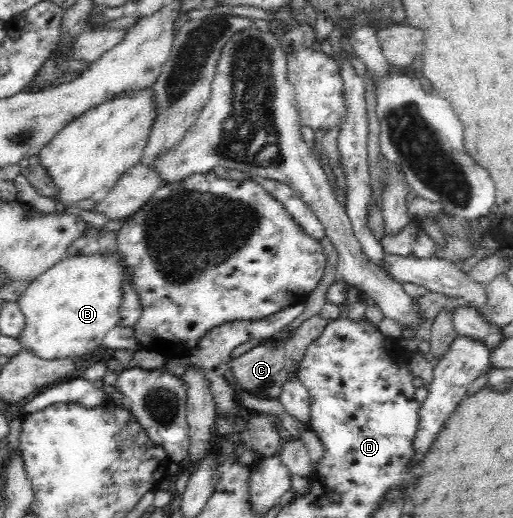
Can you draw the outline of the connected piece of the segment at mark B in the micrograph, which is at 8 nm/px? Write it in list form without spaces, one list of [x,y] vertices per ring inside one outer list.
[[[116,255],[63,258],[36,277],[18,300],[25,323],[17,340],[39,359],[76,359],[104,348],[107,332],[120,318],[122,261]]]

